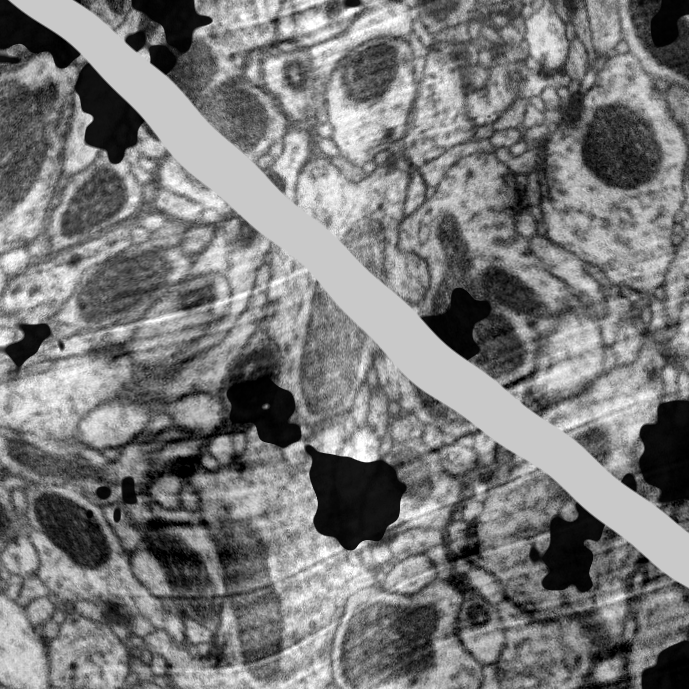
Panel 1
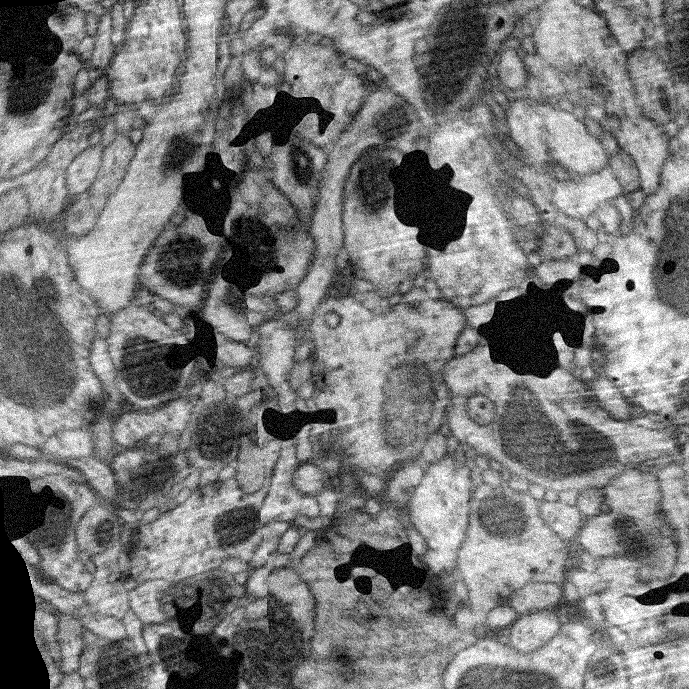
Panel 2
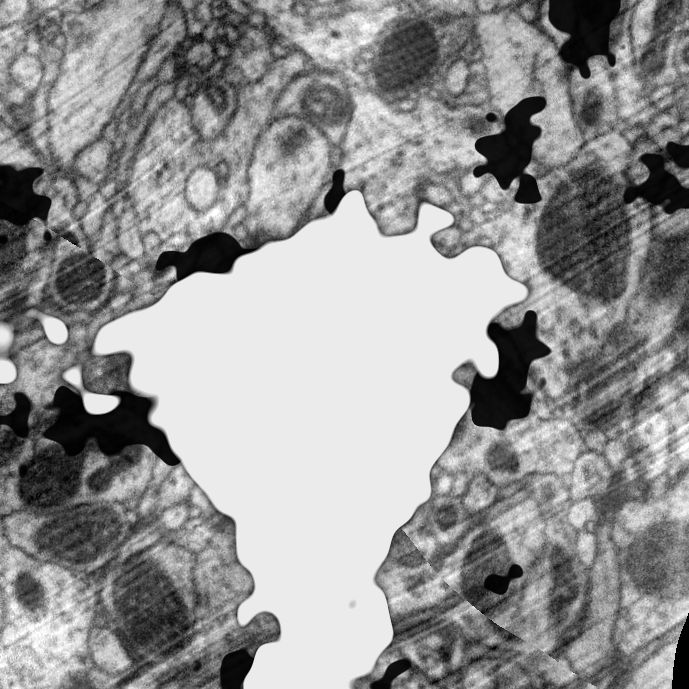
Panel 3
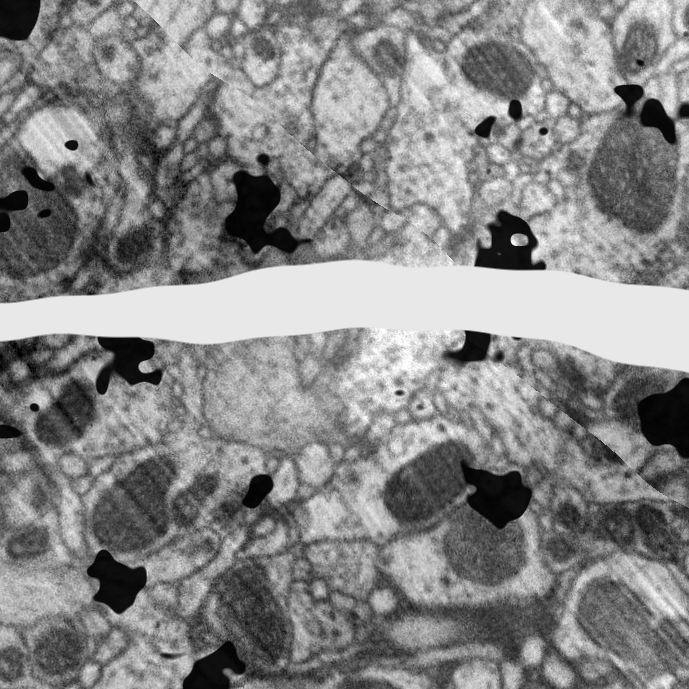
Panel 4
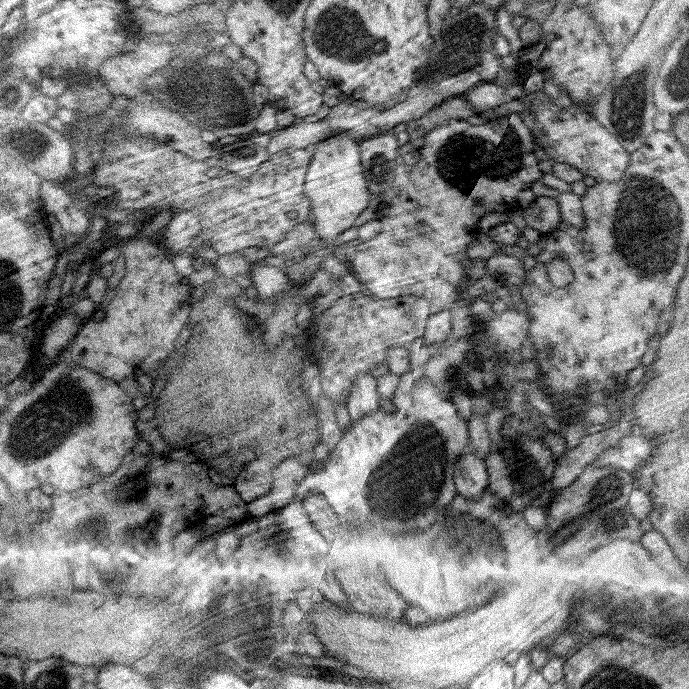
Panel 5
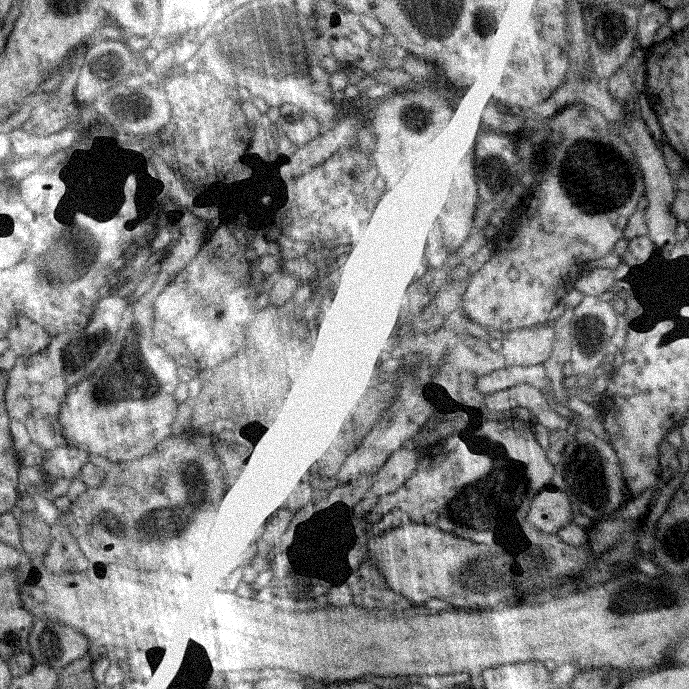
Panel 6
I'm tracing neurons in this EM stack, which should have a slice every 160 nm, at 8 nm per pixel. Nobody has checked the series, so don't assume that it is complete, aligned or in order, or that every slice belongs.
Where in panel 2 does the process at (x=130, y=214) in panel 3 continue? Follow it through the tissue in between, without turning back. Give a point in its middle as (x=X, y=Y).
(x=230, y=354)

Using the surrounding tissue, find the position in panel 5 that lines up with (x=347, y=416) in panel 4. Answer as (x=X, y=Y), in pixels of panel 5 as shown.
(x=301, y=438)

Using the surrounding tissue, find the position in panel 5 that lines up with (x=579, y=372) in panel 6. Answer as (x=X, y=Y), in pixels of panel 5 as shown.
(x=506, y=330)

